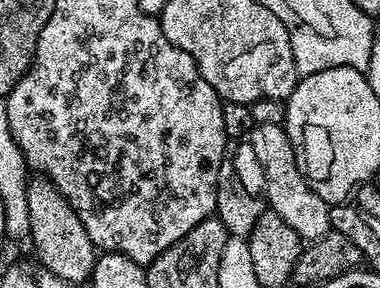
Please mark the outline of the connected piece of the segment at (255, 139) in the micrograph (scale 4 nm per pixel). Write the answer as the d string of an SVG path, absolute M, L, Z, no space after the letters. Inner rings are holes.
M258 124L254 127L253 133L247 137L248 144L249 152L253 155L258 170L261 171L259 195L267 205L268 211L279 214L279 218L283 218L283 222L287 222L287 226L291 226L291 230L295 230L295 234L299 234L302 241L312 242L327 235L331 230L329 223L331 205L323 198L319 198L319 194L315 194L315 190L311 190L311 186L305 180L305 175L299 170L295 150L291 146L289 135L285 132L284 127L280 124Z

